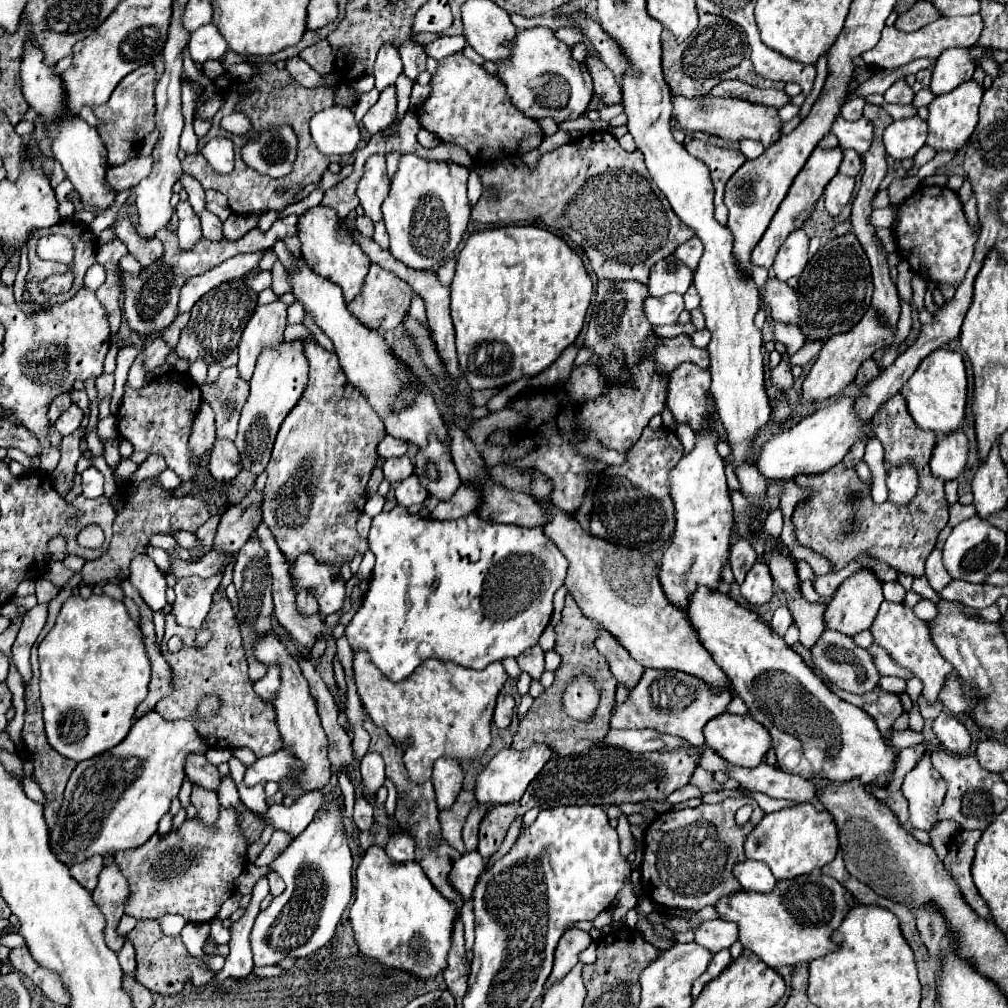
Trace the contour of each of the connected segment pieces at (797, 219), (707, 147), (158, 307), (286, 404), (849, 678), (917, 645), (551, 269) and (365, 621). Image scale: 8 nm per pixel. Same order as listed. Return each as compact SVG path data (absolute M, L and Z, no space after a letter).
M817 147L817 149L811 153L811 157L807 159L807 163L803 165L803 169L799 171L799 175L795 177L795 181L793 181L787 197L785 197L783 203L779 205L775 217L771 219L771 225L767 227L765 235L761 237L761 241L757 243L757 247L753 249L753 253L751 253L753 265L763 265L763 267L771 267L771 265L773 265L773 259L775 259L779 247L783 245L783 241L787 239L787 235L789 235L793 229L799 229L799 227L811 217L811 213L815 211L817 199L823 195L827 183L837 175L839 165L841 165L841 149L839 149L839 147L837 147L837 149L831 149L831 151Z
M699 139L685 143L685 149L693 155L699 155L699 159L709 167L715 185L715 217L721 225L727 225L727 207L723 205L723 189L729 177L747 161L747 157L735 149L723 149Z
M289 215L285 219L275 221L267 233L263 233L259 229L251 229L249 233L245 233L237 241L227 241L227 239L225 241L205 241L203 239L191 251L181 251L179 245L177 245L177 235L169 233L167 229L159 229L155 235L161 239L161 243L165 247L163 257L153 261L149 267L143 267L141 273L137 273L137 275L121 273L123 293L125 293L123 313L125 313L125 319L127 319L129 327L139 335L149 335L153 331L161 331L161 329L169 327L173 323L175 315L177 315L179 289L183 287L183 283L189 277L207 273L215 265L219 265L219 263L223 263L229 257L235 257L239 253L255 253L255 251L261 251L261 249L271 249L277 239L283 241L285 237L297 235L297 221L299 221L297 215Z
M283 341L275 349L267 349L261 353L261 357L257 359L255 373L249 381L251 393L249 393L247 403L243 405L239 431L235 439L235 445L239 449L241 469L251 471L255 475L261 475L265 471L269 457L271 457L273 443L275 443L275 435L283 419L287 417L289 409L293 409L293 405L297 403L297 397L301 397L305 389L307 371L309 369L307 369L307 361L301 349L301 341L295 341L295 343Z
M825 629L823 635L819 637L819 641L811 647L811 661L813 661L813 667L827 681L831 681L839 689L845 689L845 691L851 691L851 693L871 691L881 677L877 673L875 665L873 665L873 657L865 649L859 649L857 645L853 645L853 641L847 635L833 631L833 629Z
M883 601L881 609L875 617L875 623L871 627L871 635L873 635L873 643L883 647L899 667L909 669L915 677L919 677L923 681L923 693L921 695L925 697L925 701L929 705L933 705L937 701L937 693L939 693L945 677L953 675L953 667L947 665L947 661L941 657L941 653L933 645L931 637L929 637L927 623L921 621L919 617L915 617L913 609L903 607L901 603Z
M499 227L499 229L485 229L485 231L477 231L469 237L469 241L465 243L463 251L459 253L457 259L457 271L455 271L455 279L451 283L451 319L455 325L455 333L457 333L457 357L459 357L459 367L463 371L463 377L467 379L467 383L473 389L503 389L513 381L519 381L521 377L535 377L541 371L545 371L559 355L563 349L567 349L569 345L575 343L583 321L585 321L585 313L587 307L591 303L593 293L593 282L589 279L585 265L581 261L581 257L569 249L569 245L539 227Z
M397 505L389 513L381 511L377 517L373 517L373 525L369 531L369 549L373 551L373 555L377 559L375 569L371 573L369 589L363 597L361 609L355 613L355 617L347 625L345 637L347 637L353 653L365 651L371 657L373 665L379 671L383 671L383 675L387 675L391 681L407 679L423 661L427 661L431 657L441 659L441 661L453 661L467 669L485 669L493 661L503 661L505 657L521 655L525 649L533 647L539 641L543 629L549 625L549 619L553 613L553 595L563 585L565 571L567 571L567 559L545 535L541 535L541 527L527 529L527 527L519 527L519 525L487 523L487 521L481 521L475 513L463 515L455 521L433 521L433 519L423 519L419 515L413 515L405 507Z

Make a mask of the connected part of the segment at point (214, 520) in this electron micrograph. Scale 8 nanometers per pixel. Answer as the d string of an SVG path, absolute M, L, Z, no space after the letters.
M213 515L213 517L209 517L209 519L197 529L197 537L203 541L205 551L211 549L211 543L213 543L213 537L215 537L215 531L217 531L217 525L219 525L219 515Z

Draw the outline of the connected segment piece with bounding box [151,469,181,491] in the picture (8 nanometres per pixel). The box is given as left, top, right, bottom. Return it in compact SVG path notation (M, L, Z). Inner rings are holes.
M165 469L161 475L153 477L151 481L157 481L157 485L159 485L159 487L163 487L165 491L173 491L173 489L181 483L181 479L179 479L171 469Z

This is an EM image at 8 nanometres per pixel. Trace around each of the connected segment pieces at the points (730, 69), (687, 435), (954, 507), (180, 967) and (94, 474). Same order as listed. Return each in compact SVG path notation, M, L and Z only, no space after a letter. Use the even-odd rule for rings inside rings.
M701 15L699 27L679 45L669 31L663 31L661 45L663 45L663 75L673 95L701 97L701 95L707 95L715 85L727 79L739 79L753 87L755 85L773 87L773 89L785 87L783 83L757 77L749 59L749 43L745 41L745 31L725 17Z
M679 423L679 425L677 425L677 435L681 437L681 443L683 443L685 451L689 451L689 449L693 447L693 441L695 441L695 433L693 433L693 429L691 429L689 425Z
M959 502L949 505L949 522L951 527L955 527L961 521L971 518L976 514L973 504L962 505Z
M139 921L137 927L127 935L129 941L133 941L135 953L137 953L137 971L135 979L145 985L151 993L157 993L161 996L173 996L183 991L185 983L193 983L195 987L203 987L213 979L213 971L207 969L207 965L191 957L187 949L181 943L181 937L167 937L159 931L157 921Z
M93 465L81 473L83 477L83 495L97 497L103 495L103 473L97 471Z

